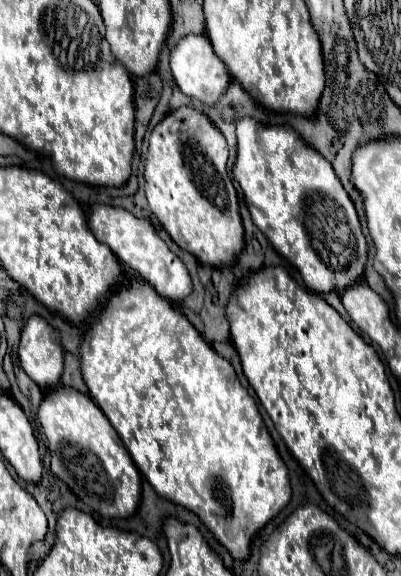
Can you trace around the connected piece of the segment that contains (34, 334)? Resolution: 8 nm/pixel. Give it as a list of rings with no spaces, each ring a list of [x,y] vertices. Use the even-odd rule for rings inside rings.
[[[33,315],[21,331],[19,361],[23,371],[43,389],[55,387],[63,373],[63,347],[57,331],[39,315]]]

